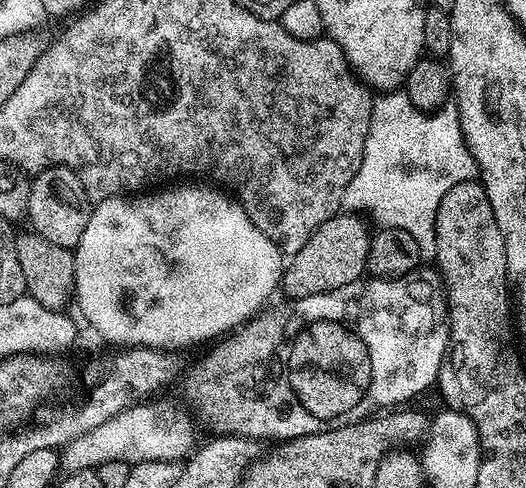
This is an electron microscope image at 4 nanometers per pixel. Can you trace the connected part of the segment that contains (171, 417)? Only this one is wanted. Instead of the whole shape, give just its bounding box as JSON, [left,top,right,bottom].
[60,401,196,472]

